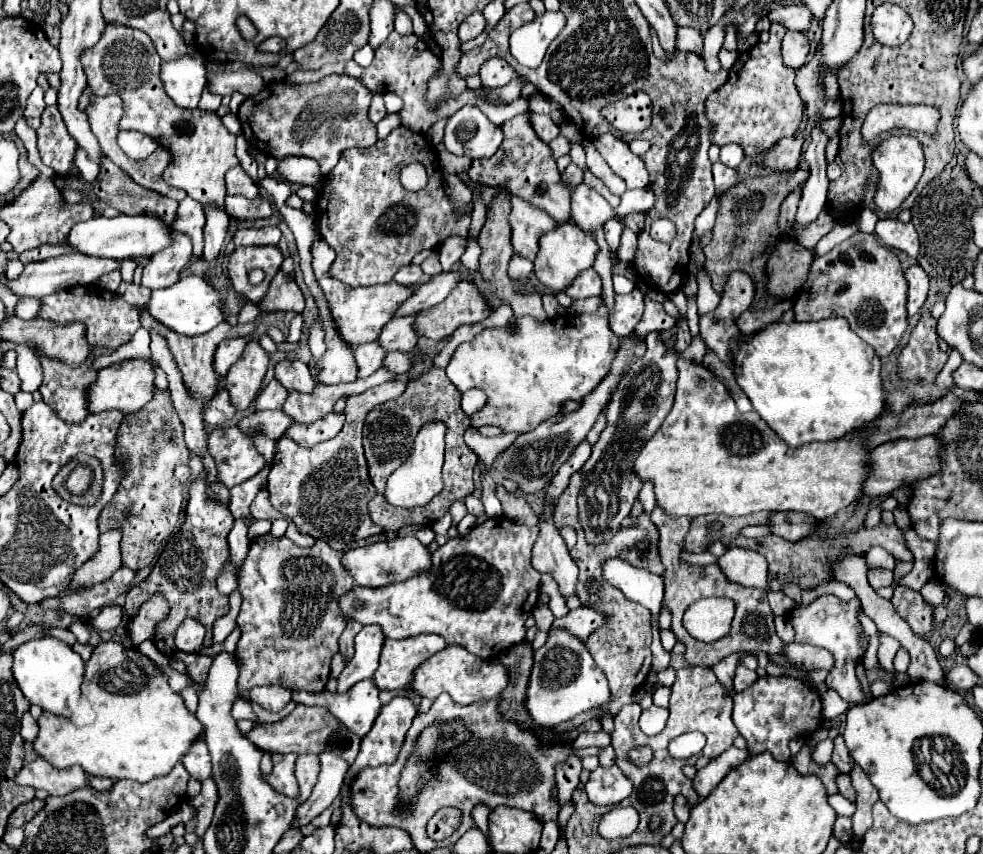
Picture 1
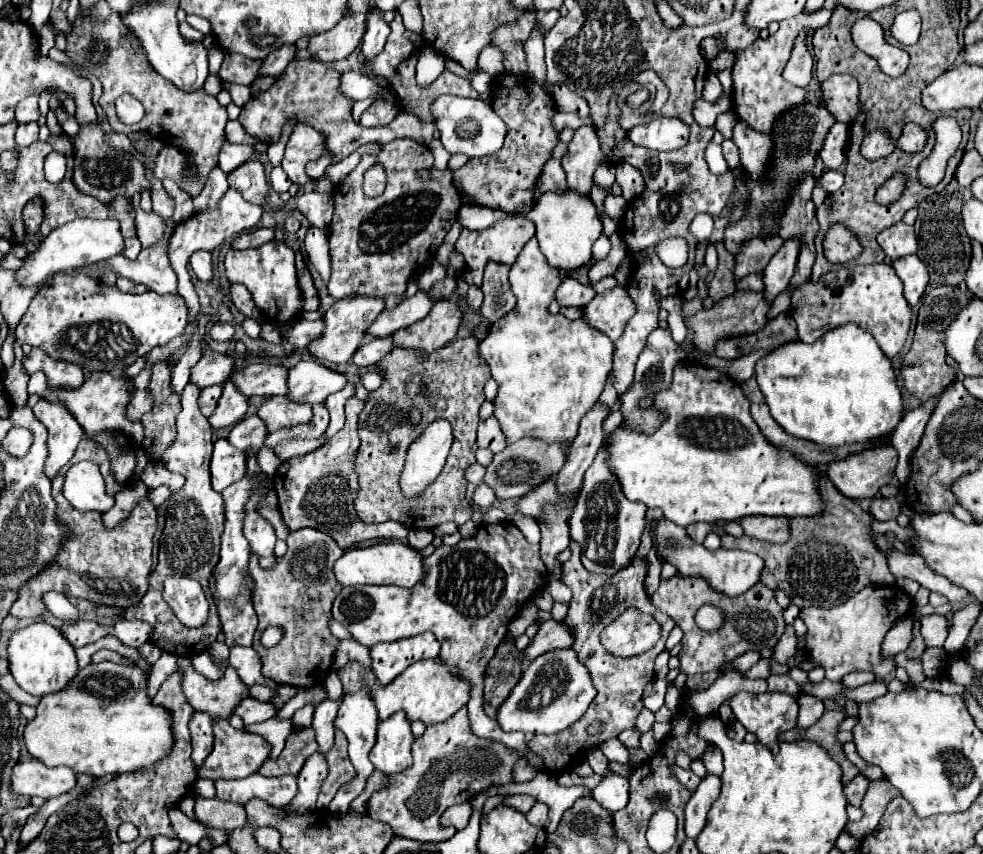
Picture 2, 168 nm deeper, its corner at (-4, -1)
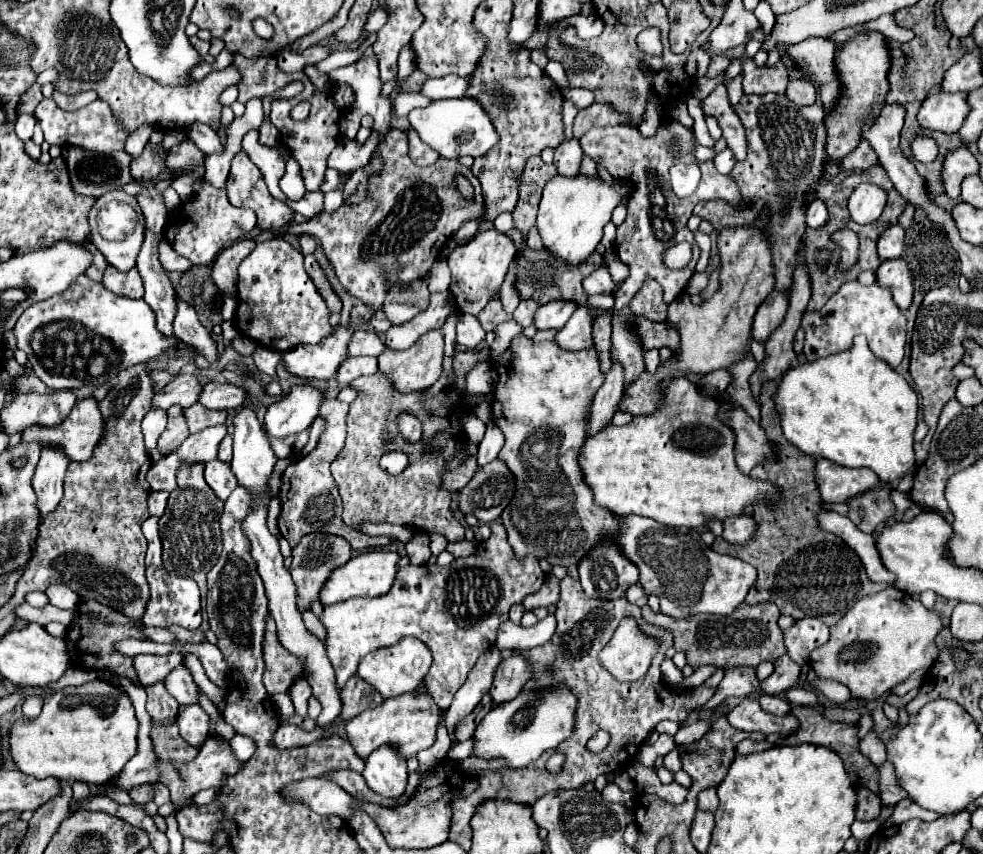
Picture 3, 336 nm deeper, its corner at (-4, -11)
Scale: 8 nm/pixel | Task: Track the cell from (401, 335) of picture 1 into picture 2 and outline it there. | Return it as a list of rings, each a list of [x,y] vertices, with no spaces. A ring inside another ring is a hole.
[[[391,337],[387,339],[367,339],[357,351],[355,355],[351,357],[351,365],[355,367],[369,367],[369,365],[375,365],[381,357],[385,357],[385,353],[389,353],[393,349],[393,341]]]

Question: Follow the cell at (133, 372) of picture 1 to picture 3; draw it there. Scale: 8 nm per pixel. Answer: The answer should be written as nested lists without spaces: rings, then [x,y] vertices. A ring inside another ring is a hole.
[[[87,397],[75,403],[67,421],[57,427],[27,427],[23,439],[39,439],[43,445],[59,445],[73,461],[85,461],[93,455],[93,449],[105,433],[105,419],[97,409],[97,399]]]

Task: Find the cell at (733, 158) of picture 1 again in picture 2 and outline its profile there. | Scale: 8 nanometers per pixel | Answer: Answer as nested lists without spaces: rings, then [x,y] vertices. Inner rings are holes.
[[[725,139],[725,141],[721,143],[721,147],[723,147],[723,157],[725,157],[725,161],[727,161],[729,169],[737,169],[737,167],[739,167],[739,153],[737,153],[737,145],[733,145],[733,141],[731,141],[731,139]]]

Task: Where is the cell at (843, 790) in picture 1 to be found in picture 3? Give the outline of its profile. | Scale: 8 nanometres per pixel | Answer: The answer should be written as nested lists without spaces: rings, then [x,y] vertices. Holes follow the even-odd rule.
[[[859,787],[857,793],[856,819],[870,821],[876,819],[881,813],[881,799],[867,787]]]

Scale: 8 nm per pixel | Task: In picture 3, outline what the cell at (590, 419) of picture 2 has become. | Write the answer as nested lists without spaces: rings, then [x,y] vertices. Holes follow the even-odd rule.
[[[613,365],[611,371],[605,375],[603,387],[597,391],[589,415],[589,435],[597,435],[597,431],[603,431],[617,409],[617,403],[623,399],[623,369],[621,365]]]

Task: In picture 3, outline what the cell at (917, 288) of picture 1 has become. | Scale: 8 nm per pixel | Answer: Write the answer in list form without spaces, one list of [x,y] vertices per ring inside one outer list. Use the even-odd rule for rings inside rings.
[[[903,259],[883,261],[877,269],[877,283],[891,289],[899,309],[909,309],[913,303],[913,275]]]

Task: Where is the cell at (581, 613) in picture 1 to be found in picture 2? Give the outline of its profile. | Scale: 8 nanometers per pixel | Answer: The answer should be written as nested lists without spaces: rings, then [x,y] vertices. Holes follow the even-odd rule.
[[[543,621],[539,625],[537,635],[531,639],[531,643],[527,645],[525,651],[521,651],[519,661],[523,665],[529,665],[535,657],[555,651],[555,649],[569,649],[573,645],[573,637],[569,637],[569,633],[565,633],[565,625],[561,625],[559,621]]]

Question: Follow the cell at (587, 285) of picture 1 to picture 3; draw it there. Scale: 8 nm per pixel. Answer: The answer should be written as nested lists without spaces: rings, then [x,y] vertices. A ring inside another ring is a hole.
[[[555,299],[553,303],[545,303],[537,309],[533,325],[543,331],[543,329],[561,329],[573,311],[577,309],[575,303],[565,303],[565,299]]]

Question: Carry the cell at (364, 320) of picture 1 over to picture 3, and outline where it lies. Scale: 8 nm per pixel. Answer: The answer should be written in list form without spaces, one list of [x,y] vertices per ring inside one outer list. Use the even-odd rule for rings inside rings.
[[[337,325],[321,343],[301,345],[283,353],[283,363],[289,373],[307,379],[331,379],[339,365],[347,359],[347,345],[353,337],[351,327]]]

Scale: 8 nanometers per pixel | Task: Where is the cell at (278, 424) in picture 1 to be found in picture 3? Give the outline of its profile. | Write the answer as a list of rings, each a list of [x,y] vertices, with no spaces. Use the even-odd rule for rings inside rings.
[[[227,435],[227,437],[221,441],[221,445],[219,445],[219,455],[217,455],[217,459],[231,463],[231,457],[233,457],[233,435]]]

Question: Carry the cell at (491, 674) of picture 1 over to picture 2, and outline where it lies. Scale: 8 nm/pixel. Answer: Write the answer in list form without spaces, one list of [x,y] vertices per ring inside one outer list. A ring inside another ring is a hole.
[[[417,661],[417,665],[411,665],[401,673],[395,681],[391,681],[385,687],[377,687],[371,697],[375,701],[379,719],[387,719],[389,715],[403,711],[409,721],[421,721],[425,727],[443,723],[449,719],[457,709],[467,705],[469,701],[469,685],[461,681],[459,677],[453,677],[453,673],[447,673],[445,665],[441,661]]]

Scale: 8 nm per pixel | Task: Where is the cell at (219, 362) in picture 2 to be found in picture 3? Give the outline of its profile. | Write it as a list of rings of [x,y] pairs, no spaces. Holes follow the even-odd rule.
[[[177,375],[163,391],[155,393],[153,397],[153,407],[159,409],[169,409],[171,405],[181,405],[181,407],[191,407],[197,403],[197,395],[201,393],[201,379],[195,375]]]

